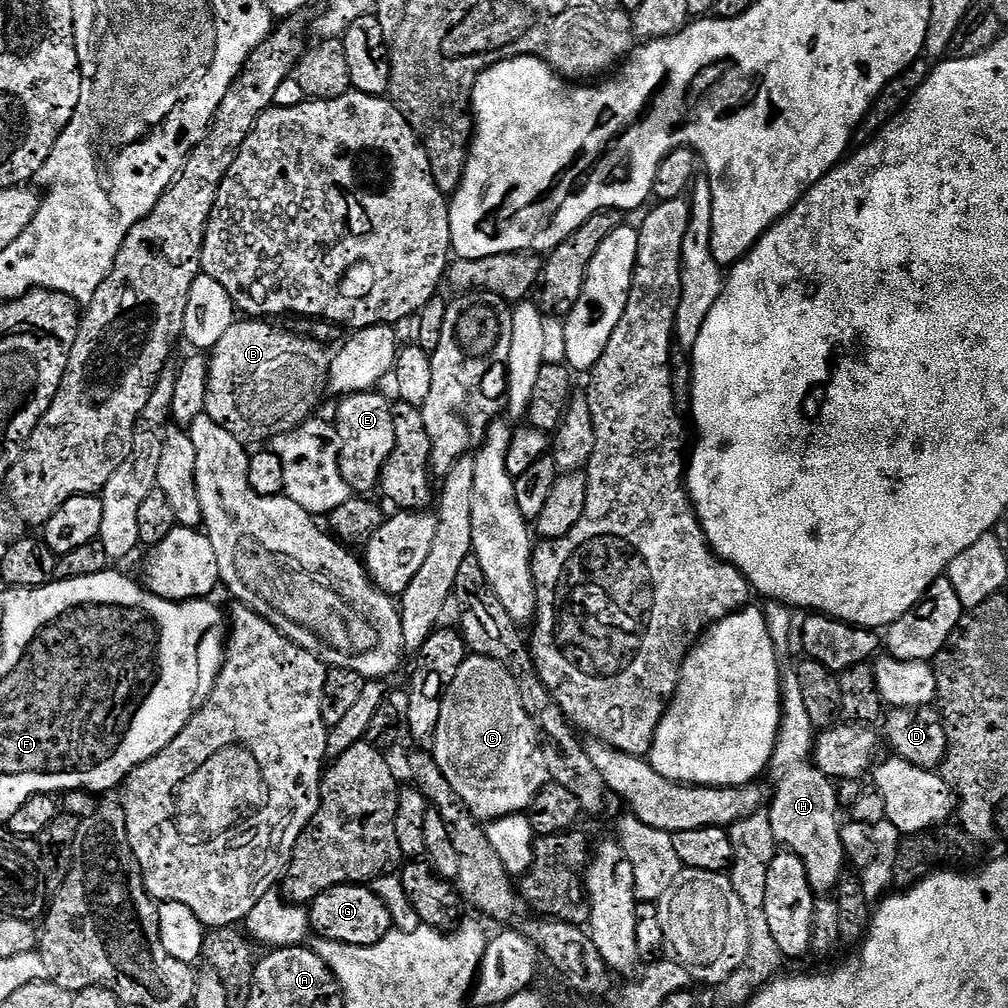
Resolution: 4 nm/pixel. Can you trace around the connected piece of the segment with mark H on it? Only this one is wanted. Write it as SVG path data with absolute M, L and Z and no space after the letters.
M788 670L782 676L782 723L780 736L776 740L776 754L772 757L771 771L776 771L780 781L774 784L774 791L770 801L770 815L772 829L776 835L777 845L783 846L787 851L798 854L806 866L808 881L813 889L820 894L828 894L841 883L841 875L845 871L846 855L844 853L842 838L840 837L841 821L836 821L837 785L822 770L816 768L810 759L814 752L814 729L810 722L810 714L806 714L806 701L802 698L802 690L798 686L798 674L795 670Z

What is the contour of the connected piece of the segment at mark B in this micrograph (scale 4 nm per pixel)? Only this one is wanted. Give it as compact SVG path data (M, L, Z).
M240 318L232 323L230 330L226 330L226 334L222 334L222 338L218 338L218 342L210 349L210 367L208 369L208 393L206 394L206 414L214 422L218 422L218 426L222 426L222 430L230 430L230 434L234 434L234 438L238 438L241 444L245 446L260 446L265 442L275 439L277 436L286 435L297 431L301 425L311 420L319 406L320 399L326 396L328 387L328 365L330 363L330 352L327 352L325 345L315 338L307 340L304 336L295 336L292 332L283 332L280 328L275 328L275 323L265 322L260 318Z

